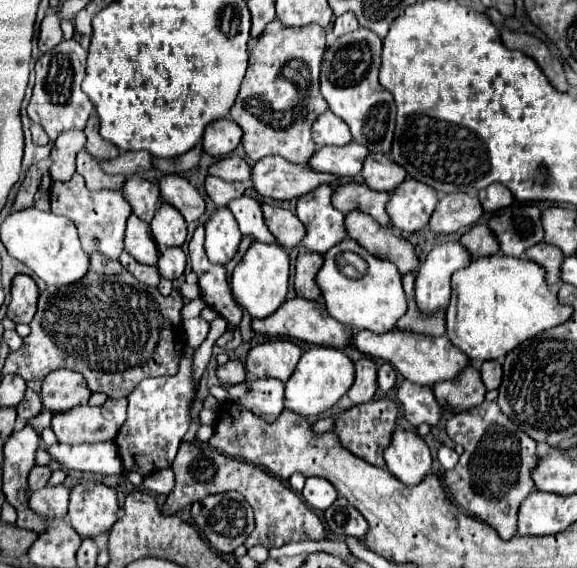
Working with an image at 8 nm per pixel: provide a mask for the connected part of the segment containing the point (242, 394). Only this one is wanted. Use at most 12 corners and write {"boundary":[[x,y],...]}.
{"boundary":[[247,380],[227,388],[233,402],[265,422],[283,412],[283,382]]}

